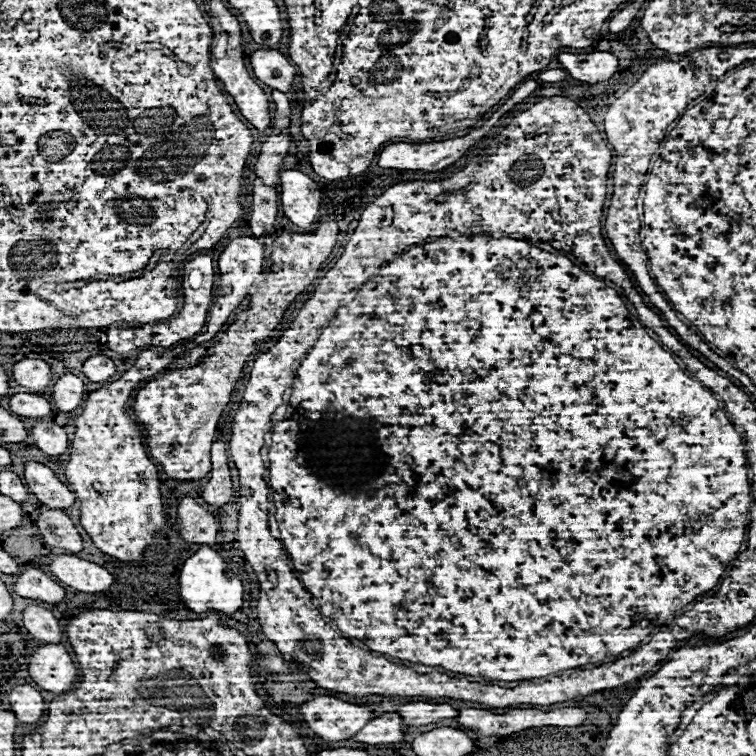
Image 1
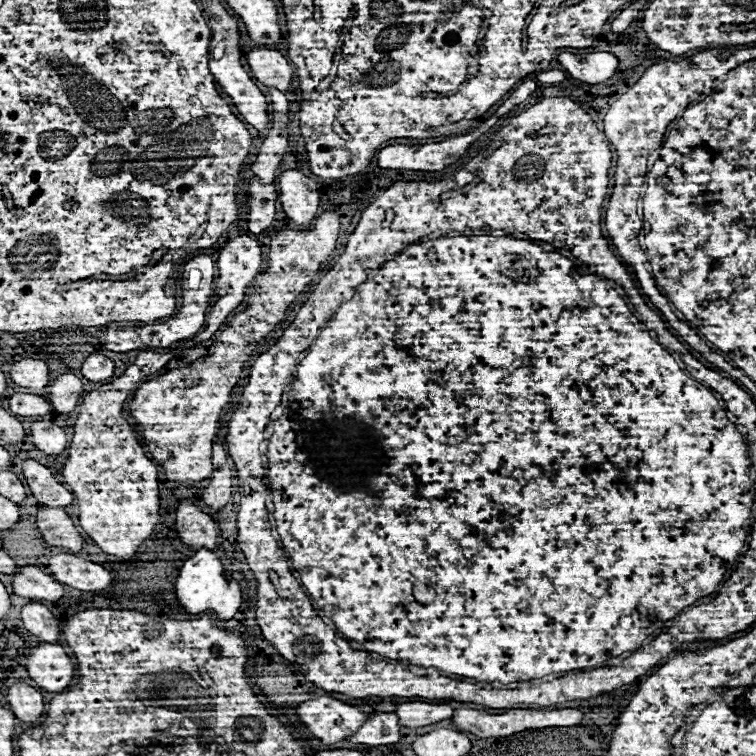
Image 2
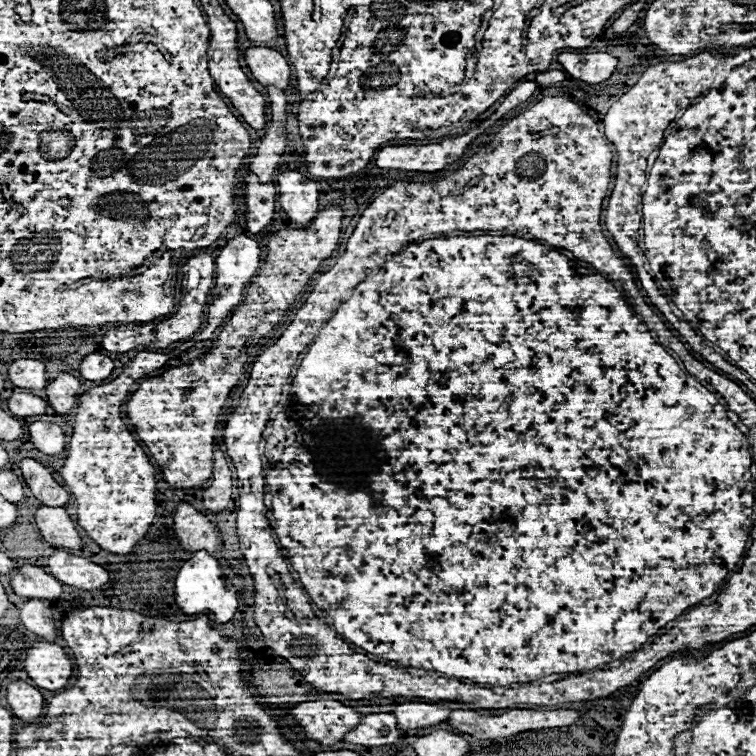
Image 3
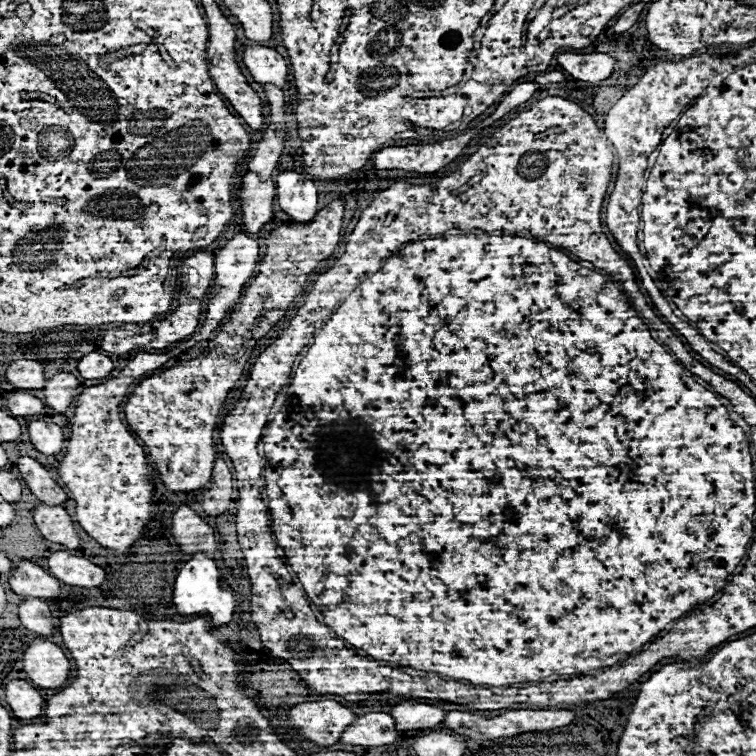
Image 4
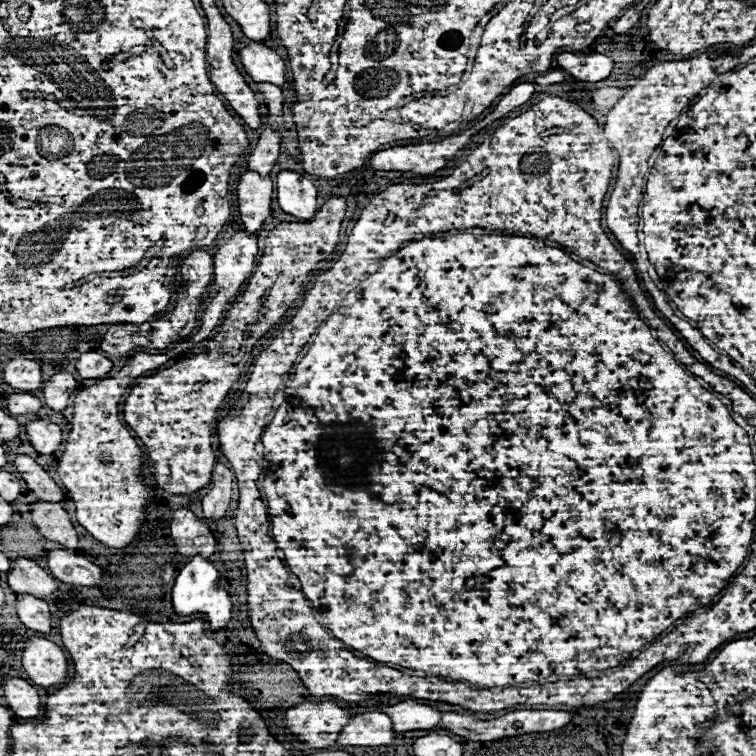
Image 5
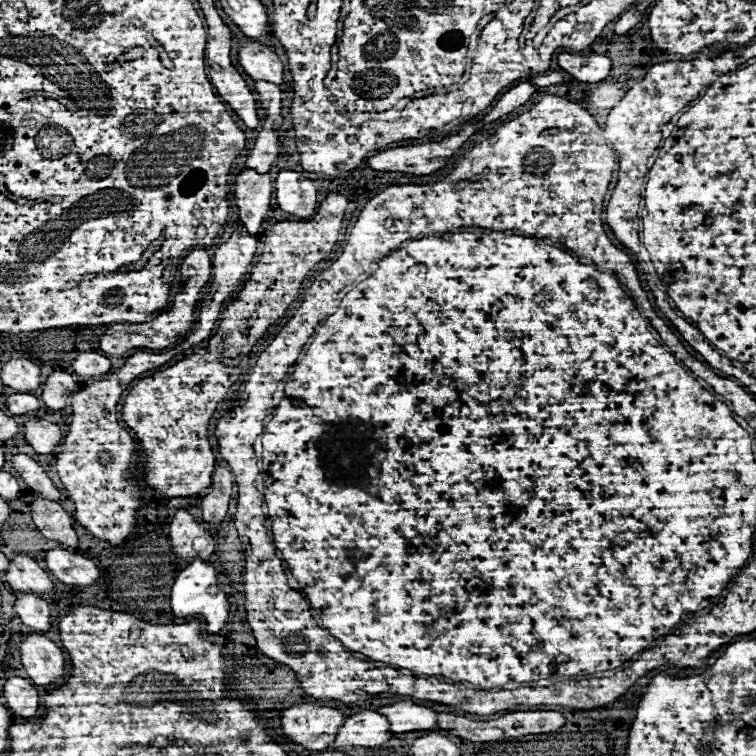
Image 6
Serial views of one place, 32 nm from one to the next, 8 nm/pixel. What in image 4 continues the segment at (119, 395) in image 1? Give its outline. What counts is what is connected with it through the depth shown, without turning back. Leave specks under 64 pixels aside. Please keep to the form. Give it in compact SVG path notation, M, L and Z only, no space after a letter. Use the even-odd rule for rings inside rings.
M180 342L176 350L166 354L140 352L116 378L108 378L98 386L90 386L76 396L72 434L58 474L70 490L70 498L76 500L78 524L104 548L126 552L140 538L146 522L152 516L152 466L148 464L142 446L138 446L128 426L120 420L118 406L136 378L160 368L170 358L178 356L182 348L184 344Z

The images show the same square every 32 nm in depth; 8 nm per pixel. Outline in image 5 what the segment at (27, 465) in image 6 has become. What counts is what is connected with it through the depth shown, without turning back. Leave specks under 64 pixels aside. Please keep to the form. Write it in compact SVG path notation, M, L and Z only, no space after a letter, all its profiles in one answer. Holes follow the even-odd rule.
M18 454L14 458L14 466L20 472L22 480L28 484L28 488L36 494L38 500L46 500L46 502L64 500L62 490L54 484L54 480L48 476L48 472L40 464L36 464L36 460L32 460L26 454Z

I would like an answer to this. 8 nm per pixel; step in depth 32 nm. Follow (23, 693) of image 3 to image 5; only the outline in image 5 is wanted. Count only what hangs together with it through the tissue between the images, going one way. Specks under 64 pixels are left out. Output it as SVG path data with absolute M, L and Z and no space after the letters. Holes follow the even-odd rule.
M10 678L4 686L4 698L20 718L34 718L40 712L38 690L24 678Z

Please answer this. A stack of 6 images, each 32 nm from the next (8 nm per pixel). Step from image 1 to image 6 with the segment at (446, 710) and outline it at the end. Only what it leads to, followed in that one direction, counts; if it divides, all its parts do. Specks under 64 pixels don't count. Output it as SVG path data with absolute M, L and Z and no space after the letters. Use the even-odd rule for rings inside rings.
M396 702L378 708L382 716L390 722L390 732L402 734L402 732L416 732L416 730L434 730L436 728L436 716L438 712L418 706L414 702Z

